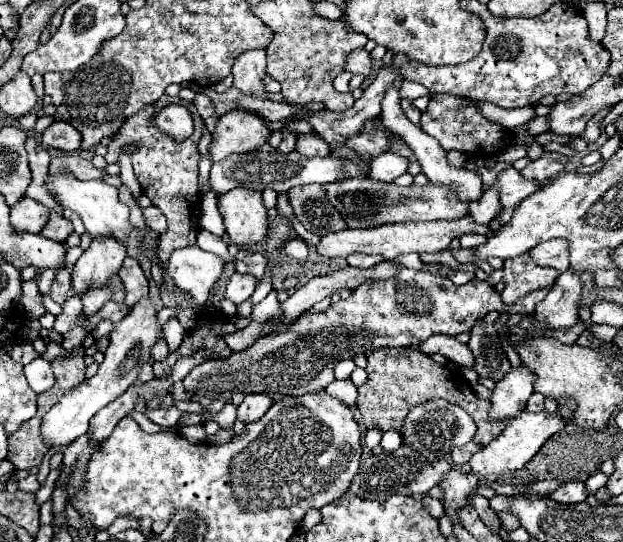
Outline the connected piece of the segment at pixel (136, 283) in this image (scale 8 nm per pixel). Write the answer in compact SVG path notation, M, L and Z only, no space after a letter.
M127 257L119 269L119 277L123 279L125 285L125 293L127 293L127 305L135 305L141 297L145 297L149 293L149 285L147 279L137 263L135 257Z

